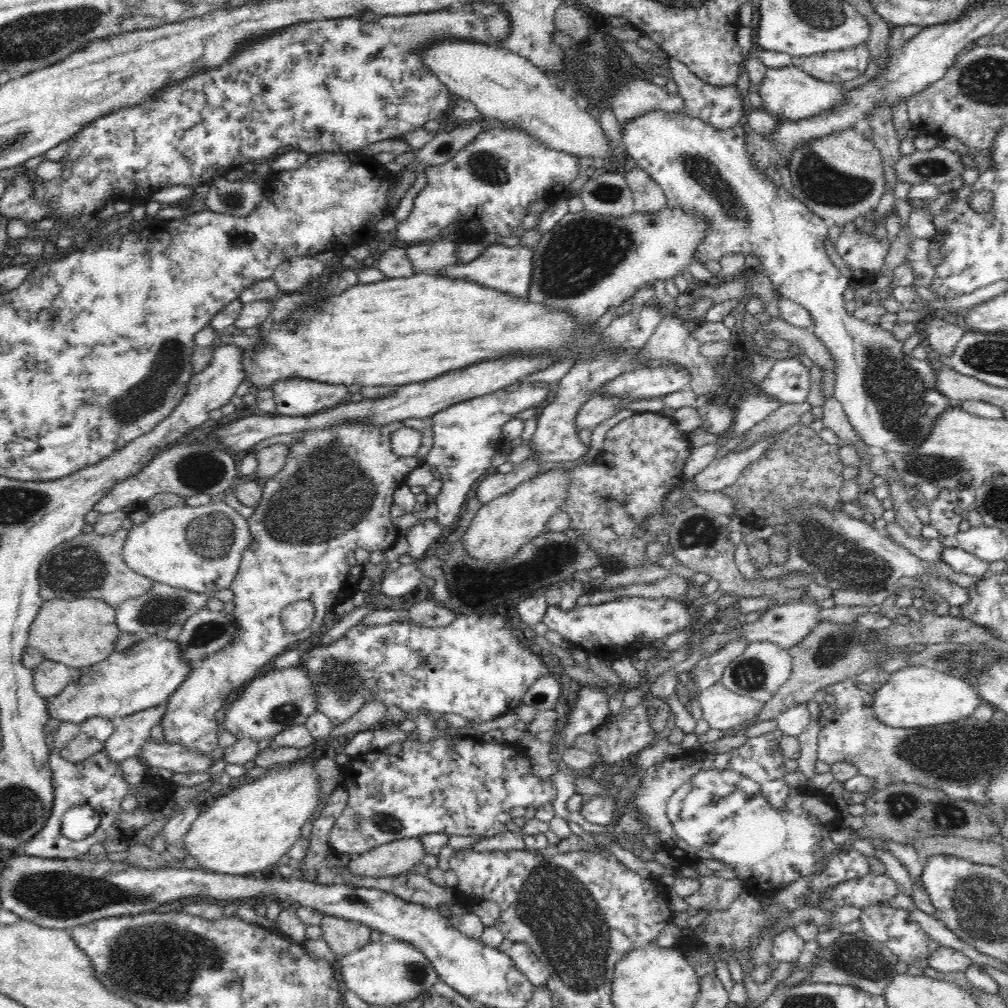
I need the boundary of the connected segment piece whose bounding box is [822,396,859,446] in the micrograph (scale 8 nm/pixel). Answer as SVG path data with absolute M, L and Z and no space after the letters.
M828 396L822 404L822 423L824 428L831 430L839 438L840 446L856 445L858 438L856 432L852 429L852 425L848 421L848 417L844 413L842 403L835 397Z

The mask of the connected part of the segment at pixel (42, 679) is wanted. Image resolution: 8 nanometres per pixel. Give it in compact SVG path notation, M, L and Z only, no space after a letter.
M45 660L33 670L33 681L36 692L45 699L60 694L71 680L72 670L64 664Z

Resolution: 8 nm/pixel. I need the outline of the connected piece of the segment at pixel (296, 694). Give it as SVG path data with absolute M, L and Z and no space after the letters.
M300 666L272 670L248 681L234 693L225 706L224 730L236 738L251 738L259 742L274 737L291 725L304 724L306 718L317 710L317 696L312 679Z

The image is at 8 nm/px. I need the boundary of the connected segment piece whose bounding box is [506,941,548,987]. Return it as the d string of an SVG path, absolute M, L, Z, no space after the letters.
M523 941L520 943L514 943L512 948L506 952L516 968L522 972L526 978L535 986L541 987L548 982L548 972L545 964L536 957L536 954L529 948L529 946Z

